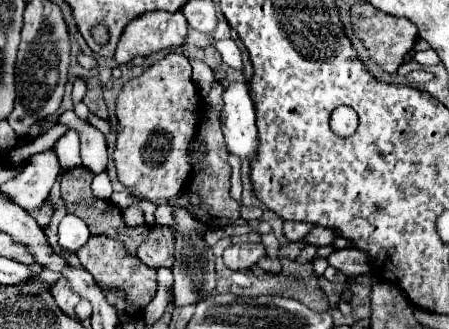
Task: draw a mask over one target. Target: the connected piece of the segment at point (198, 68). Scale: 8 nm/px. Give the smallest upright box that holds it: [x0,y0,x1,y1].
[190,59,216,97]

